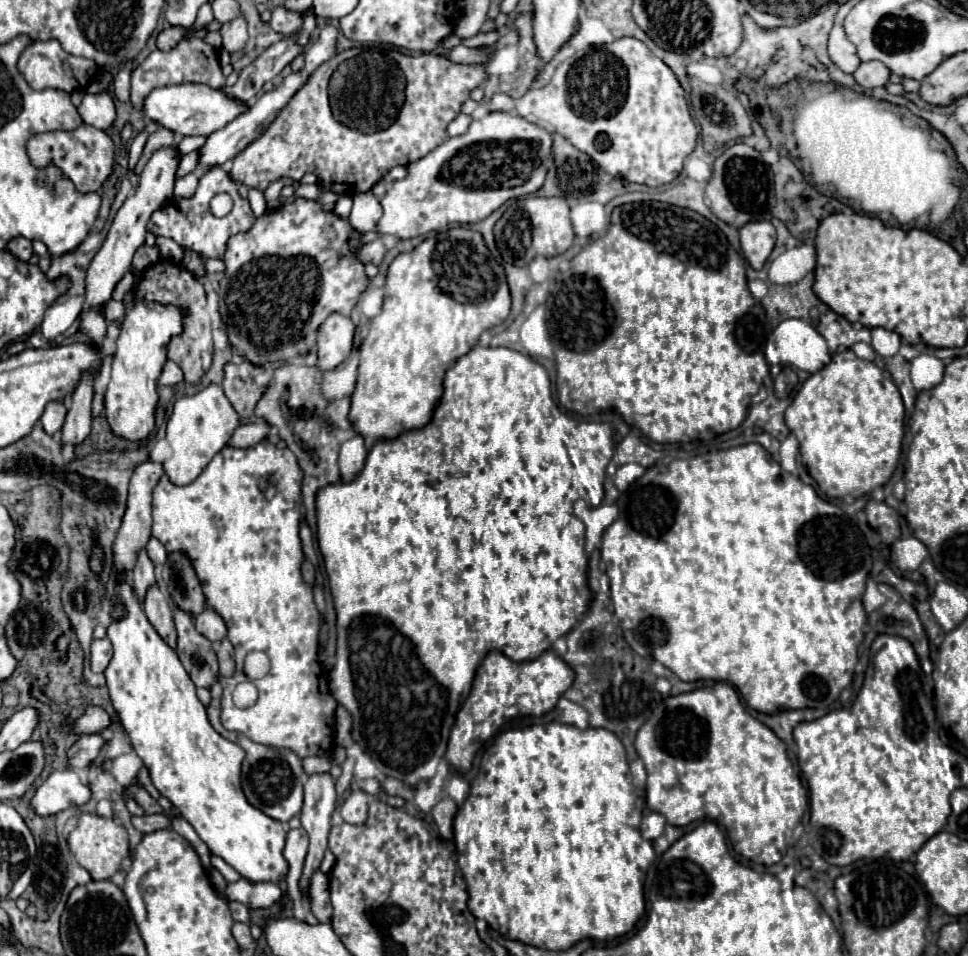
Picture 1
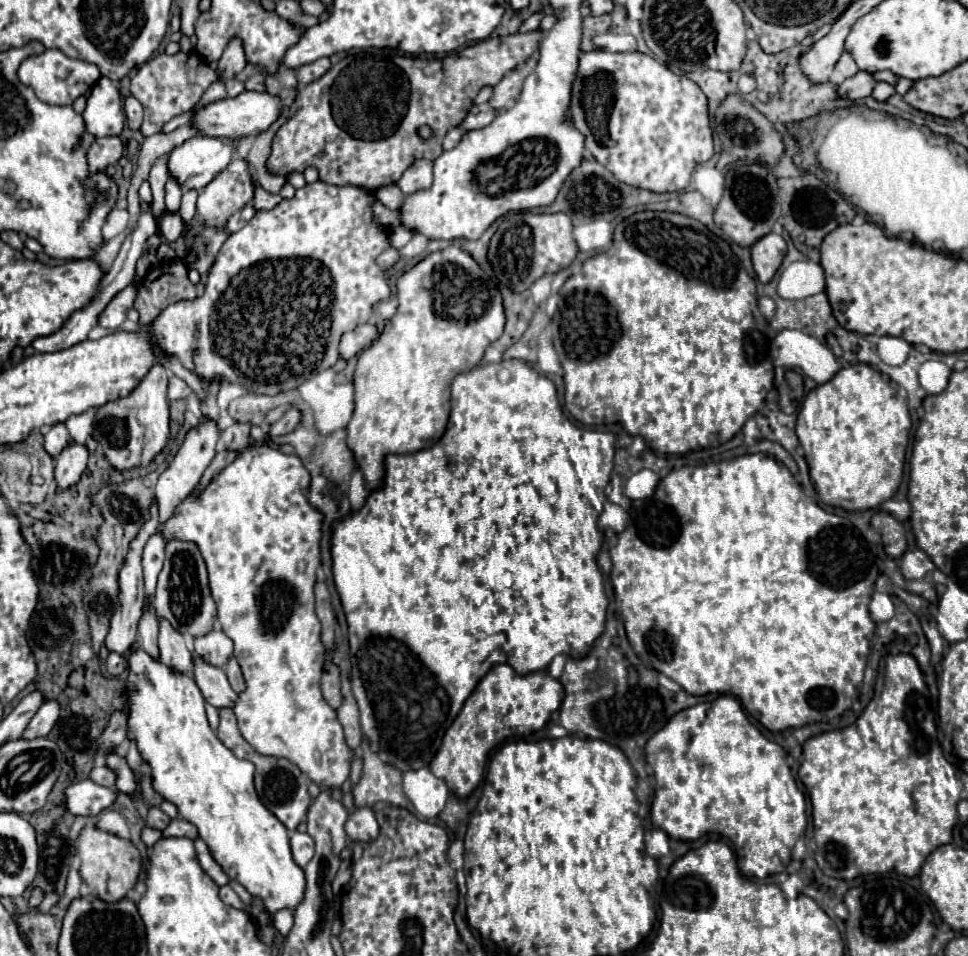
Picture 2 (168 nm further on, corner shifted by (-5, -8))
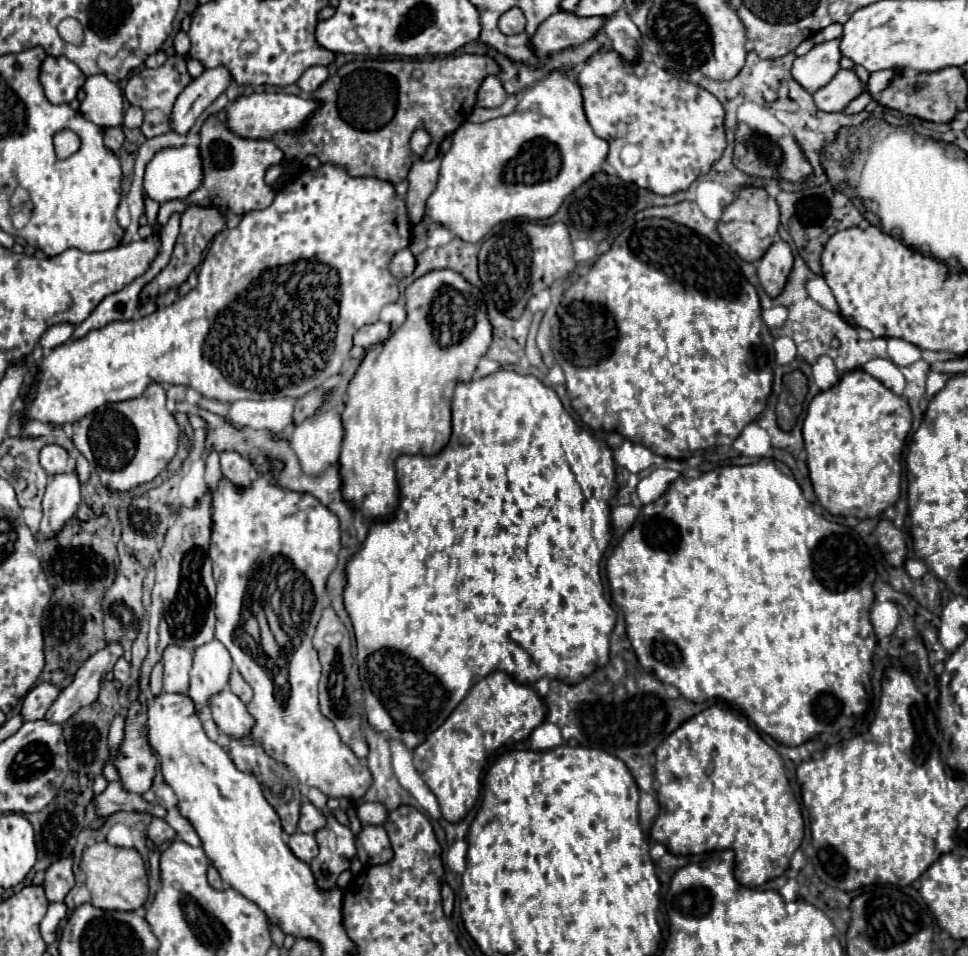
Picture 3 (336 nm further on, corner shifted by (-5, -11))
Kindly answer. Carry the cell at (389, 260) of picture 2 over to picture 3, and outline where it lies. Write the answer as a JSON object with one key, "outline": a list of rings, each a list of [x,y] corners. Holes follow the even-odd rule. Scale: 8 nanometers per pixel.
{"outline":[[[402,249],[394,255],[394,259],[390,261],[390,271],[396,279],[402,279],[402,277],[408,277],[414,273],[414,267],[416,267],[416,257],[410,253],[410,249]]]}

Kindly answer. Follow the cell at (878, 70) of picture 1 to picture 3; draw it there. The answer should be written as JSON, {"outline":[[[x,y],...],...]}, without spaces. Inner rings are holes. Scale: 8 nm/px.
{"outline":[[[840,69],[832,77],[832,81],[824,85],[820,91],[816,91],[812,97],[820,111],[832,113],[832,111],[842,111],[862,91],[864,87],[862,87],[862,81],[856,77],[856,73],[850,69]]]}

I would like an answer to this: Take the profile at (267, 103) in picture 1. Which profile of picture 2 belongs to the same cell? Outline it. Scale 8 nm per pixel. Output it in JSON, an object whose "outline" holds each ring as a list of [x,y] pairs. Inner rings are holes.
{"outline":[[[196,136],[168,154],[168,168],[184,190],[200,190],[232,162],[236,152],[234,140]]]}

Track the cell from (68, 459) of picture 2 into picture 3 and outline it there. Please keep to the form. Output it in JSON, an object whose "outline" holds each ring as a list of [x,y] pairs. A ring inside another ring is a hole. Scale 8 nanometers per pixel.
{"outline":[[[62,473],[48,479],[48,487],[42,499],[42,539],[52,539],[64,529],[64,523],[72,519],[80,505],[80,483],[76,473]]]}

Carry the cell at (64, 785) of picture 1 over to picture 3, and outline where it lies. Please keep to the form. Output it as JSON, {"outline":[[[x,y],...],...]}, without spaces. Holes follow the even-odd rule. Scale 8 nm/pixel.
{"outline":[[[118,781],[110,783],[106,791],[96,797],[96,807],[98,815],[112,815],[116,811],[136,811],[136,813],[150,813],[154,817],[166,817],[166,809],[162,805],[148,803],[140,795],[124,791]]]}

